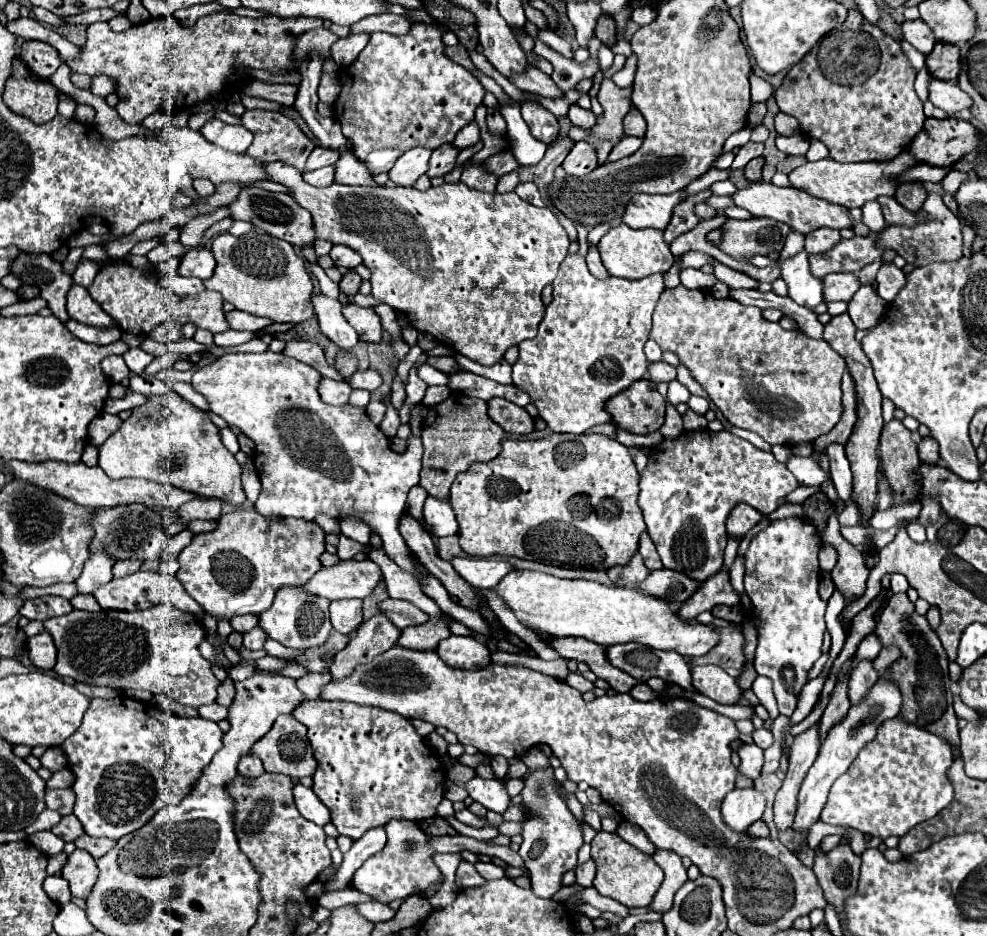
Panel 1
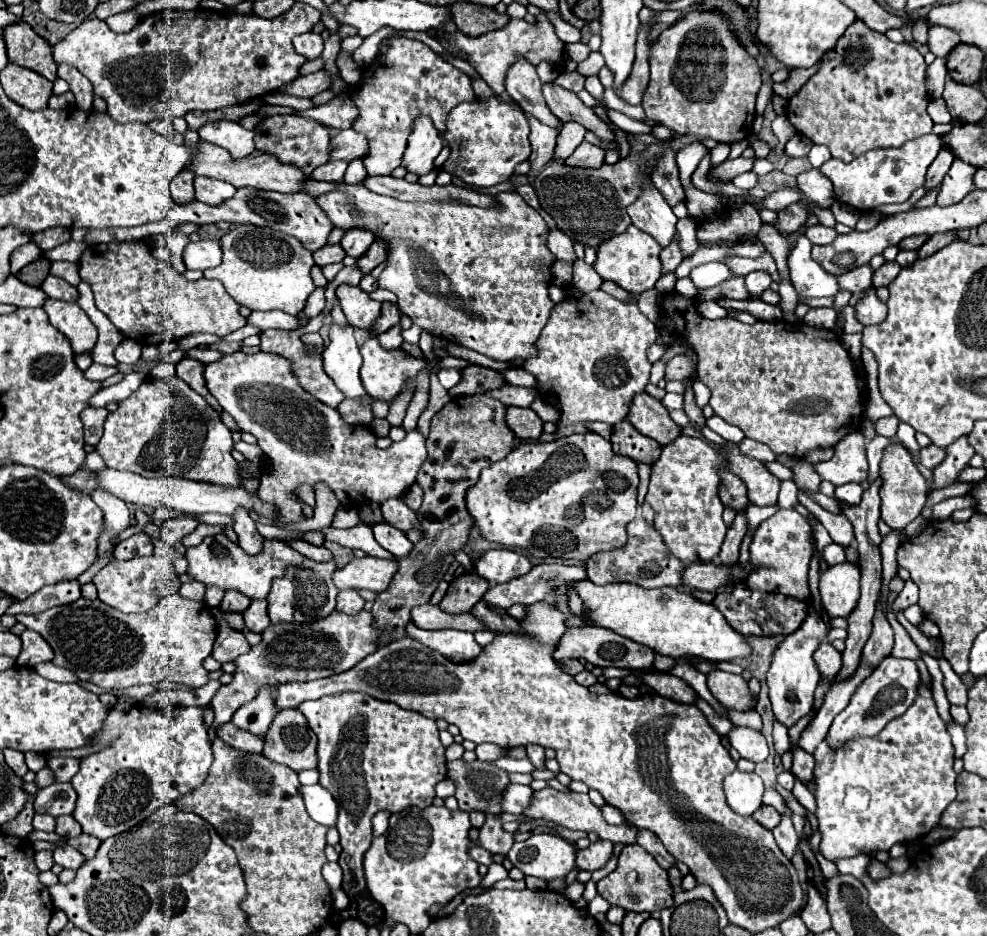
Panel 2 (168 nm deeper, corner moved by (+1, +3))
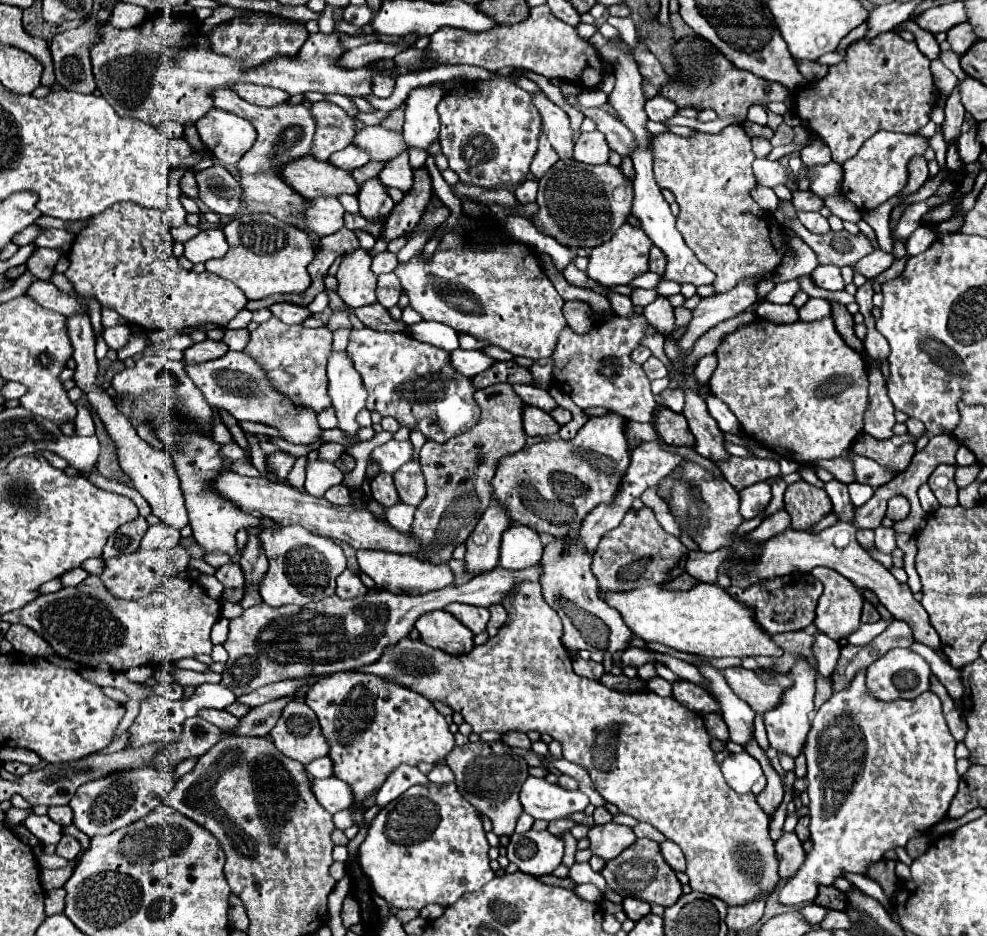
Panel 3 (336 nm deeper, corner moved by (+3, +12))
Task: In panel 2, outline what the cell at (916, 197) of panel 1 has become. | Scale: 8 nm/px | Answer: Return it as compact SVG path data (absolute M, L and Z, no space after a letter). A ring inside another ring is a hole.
M944 148L944 152L940 152L940 154L936 156L936 160L930 164L930 168L928 168L928 172L926 172L926 180L924 180L926 192L932 190L932 188L936 188L936 186L942 182L942 178L946 176L946 172L948 172L948 168L950 168L952 162L954 162L952 152Z

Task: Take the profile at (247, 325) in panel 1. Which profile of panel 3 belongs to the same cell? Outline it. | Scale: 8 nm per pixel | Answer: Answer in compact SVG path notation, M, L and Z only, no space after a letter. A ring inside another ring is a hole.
M276 303L270 307L270 311L274 313L274 317L282 319L284 323L292 325L292 323L302 323L306 317L310 317L310 309L302 307L302 305L292 305L292 303Z

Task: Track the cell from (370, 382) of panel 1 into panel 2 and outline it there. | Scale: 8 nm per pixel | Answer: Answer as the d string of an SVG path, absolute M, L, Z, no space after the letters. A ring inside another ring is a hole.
M370 338L362 348L364 364L360 368L360 378L366 392L374 400L394 400L394 396L402 390L402 386L412 380L416 382L416 374L426 366L424 360L404 356L400 350L384 350L376 338Z

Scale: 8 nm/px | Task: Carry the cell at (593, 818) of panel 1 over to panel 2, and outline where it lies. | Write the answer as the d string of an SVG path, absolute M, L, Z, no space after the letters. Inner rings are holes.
M544 788L540 792L534 792L532 796L532 804L524 810L524 816L534 818L534 820L546 820L546 822L554 822L560 824L564 828L570 830L584 830L584 832L594 832L598 834L602 840L610 840L610 842L622 842L622 844L634 844L636 842L636 832L638 828L624 822L620 826L610 826L604 818L602 812L596 804L592 804L592 800L588 798L588 794L576 794L576 792L558 792L554 788Z

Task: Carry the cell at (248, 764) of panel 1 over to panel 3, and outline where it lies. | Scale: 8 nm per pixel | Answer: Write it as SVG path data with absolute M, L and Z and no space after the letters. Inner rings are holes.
M206 709L198 713L202 719L210 721L212 725L220 727L220 729L234 729L238 725L238 717L230 715L228 711L216 711L216 709Z

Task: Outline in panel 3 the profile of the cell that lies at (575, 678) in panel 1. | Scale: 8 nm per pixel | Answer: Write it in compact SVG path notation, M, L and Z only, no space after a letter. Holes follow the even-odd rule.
M582 657L574 659L574 673L580 677L588 677L588 679L600 679L604 675L604 667L602 663L594 663L594 661L584 661Z

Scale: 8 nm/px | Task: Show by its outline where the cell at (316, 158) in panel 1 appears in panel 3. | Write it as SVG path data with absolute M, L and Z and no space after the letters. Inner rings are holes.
M364 127L354 137L354 145L368 151L372 161L390 161L408 151L400 131L390 131L386 127Z

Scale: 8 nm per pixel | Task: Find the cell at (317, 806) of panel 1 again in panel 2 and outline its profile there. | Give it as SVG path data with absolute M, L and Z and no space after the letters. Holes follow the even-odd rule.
M314 784L314 786L302 786L300 792L302 792L306 810L312 816L312 820L316 820L324 826L336 824L338 804L328 790L324 790L320 784Z

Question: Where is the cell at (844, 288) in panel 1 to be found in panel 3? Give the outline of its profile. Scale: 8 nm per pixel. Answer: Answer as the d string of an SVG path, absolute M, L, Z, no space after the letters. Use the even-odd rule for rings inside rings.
M876 249L876 251L872 251L870 255L866 255L864 259L860 259L860 261L854 265L854 269L856 269L858 273L862 273L866 279L872 279L872 277L880 275L882 271L886 271L892 263L894 263L894 255L892 255L892 253L886 253L886 251L882 251L882 249Z

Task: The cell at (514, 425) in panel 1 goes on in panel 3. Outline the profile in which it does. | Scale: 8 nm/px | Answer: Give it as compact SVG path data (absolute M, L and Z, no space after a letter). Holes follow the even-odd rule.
M524 407L524 431L530 437L554 437L560 431L560 425L550 413L538 407Z

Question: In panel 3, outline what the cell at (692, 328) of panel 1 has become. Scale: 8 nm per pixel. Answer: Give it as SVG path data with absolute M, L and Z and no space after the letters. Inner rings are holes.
M830 315L812 323L796 321L790 325L756 319L728 335L716 349L716 357L718 367L710 377L710 391L730 407L750 439L784 459L810 465L820 459L840 457L864 427L864 411L868 407L868 371L862 363L862 355L848 347L840 337Z

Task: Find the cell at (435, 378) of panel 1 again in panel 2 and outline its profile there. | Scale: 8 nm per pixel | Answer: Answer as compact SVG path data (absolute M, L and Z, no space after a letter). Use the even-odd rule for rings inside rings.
M456 368L438 370L438 380L440 380L440 384L442 384L446 390L450 390L454 384L458 384L458 380L460 380L460 370L456 370Z

